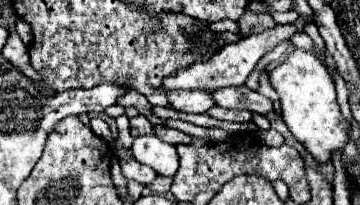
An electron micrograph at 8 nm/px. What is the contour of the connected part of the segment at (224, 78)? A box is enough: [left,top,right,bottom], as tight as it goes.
[162,19,304,91]

